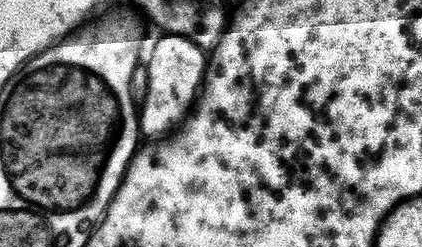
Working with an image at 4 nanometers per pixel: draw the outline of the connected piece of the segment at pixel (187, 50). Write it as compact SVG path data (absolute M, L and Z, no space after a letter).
M160 35L160 40L151 48L151 61L146 61L147 97L141 100L139 127L142 135L163 138L167 128L175 130L188 119L204 87L209 71L209 56L202 48L185 37Z

